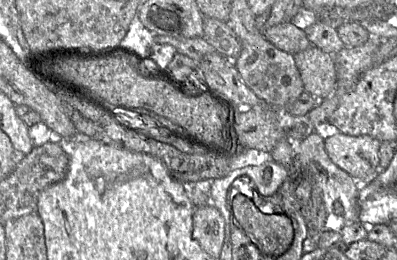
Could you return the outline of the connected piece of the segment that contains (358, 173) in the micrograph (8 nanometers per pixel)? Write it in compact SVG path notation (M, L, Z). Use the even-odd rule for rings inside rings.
M339 132L324 140L324 148L331 161L361 185L370 183L379 173L380 143L368 135L351 136Z

